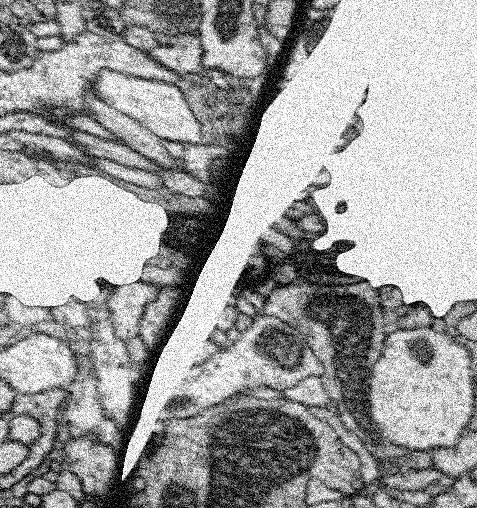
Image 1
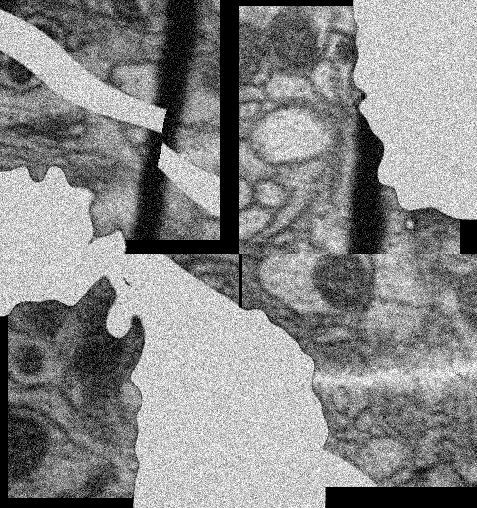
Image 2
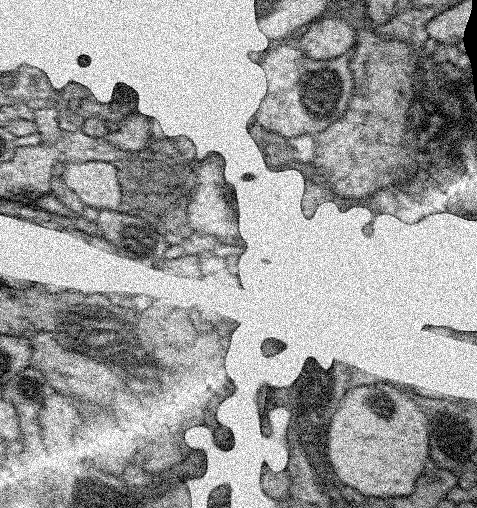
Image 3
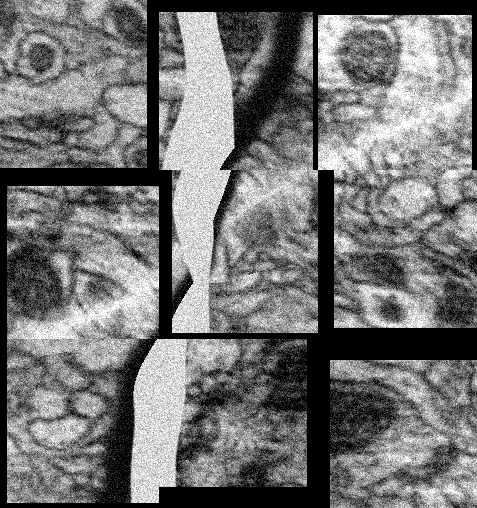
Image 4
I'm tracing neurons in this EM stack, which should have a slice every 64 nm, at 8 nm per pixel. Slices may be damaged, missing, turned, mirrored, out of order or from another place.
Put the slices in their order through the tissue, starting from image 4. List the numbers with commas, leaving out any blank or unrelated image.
4, 2, 1, 3

